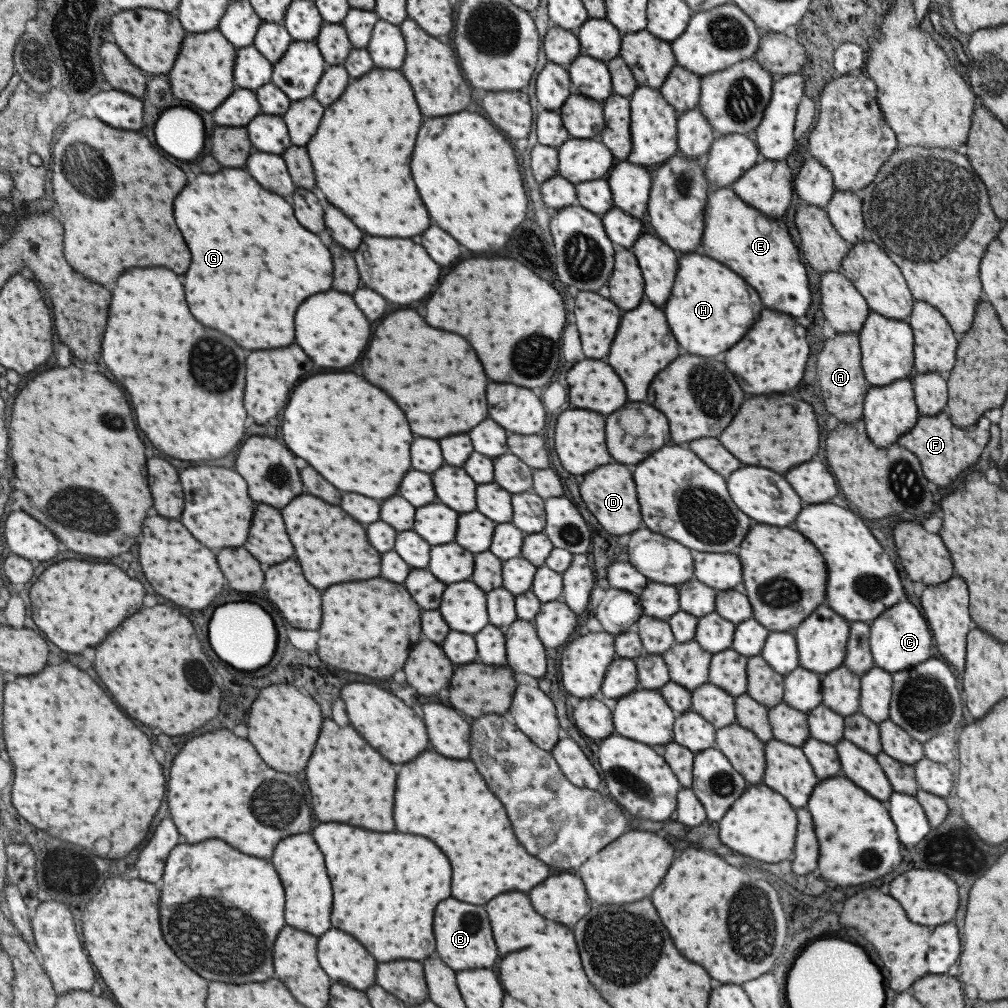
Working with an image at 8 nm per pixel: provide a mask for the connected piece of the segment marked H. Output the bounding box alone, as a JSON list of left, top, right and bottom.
[663,254,761,356]

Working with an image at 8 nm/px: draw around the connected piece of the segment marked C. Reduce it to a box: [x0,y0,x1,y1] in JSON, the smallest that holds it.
[869,601,932,673]

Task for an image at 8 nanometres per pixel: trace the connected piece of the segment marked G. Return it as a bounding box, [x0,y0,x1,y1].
[173,170,331,350]

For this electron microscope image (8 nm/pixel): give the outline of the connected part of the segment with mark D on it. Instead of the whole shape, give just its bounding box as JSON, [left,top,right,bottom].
[579,464,641,536]

